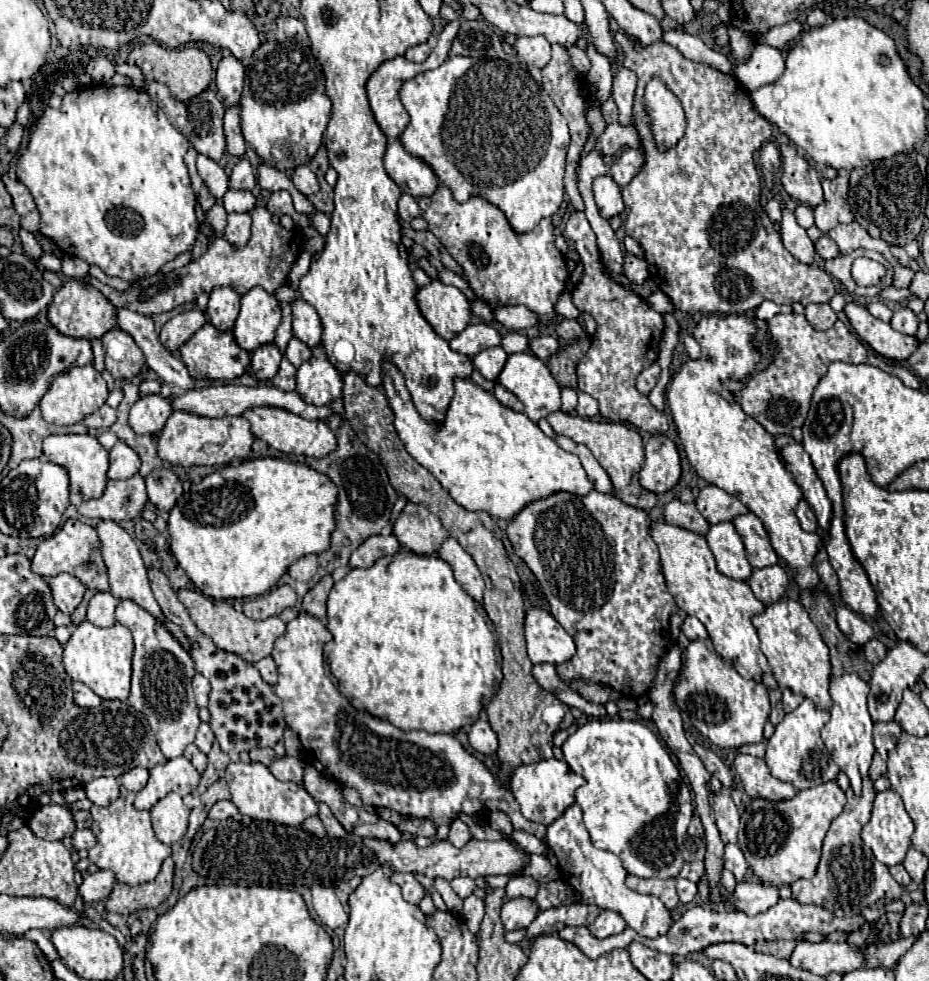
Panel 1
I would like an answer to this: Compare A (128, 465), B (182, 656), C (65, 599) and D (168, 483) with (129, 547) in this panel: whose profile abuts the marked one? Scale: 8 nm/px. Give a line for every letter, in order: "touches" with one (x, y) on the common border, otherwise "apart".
A: apart
B: touches (157, 621)
C: apart
D: apart

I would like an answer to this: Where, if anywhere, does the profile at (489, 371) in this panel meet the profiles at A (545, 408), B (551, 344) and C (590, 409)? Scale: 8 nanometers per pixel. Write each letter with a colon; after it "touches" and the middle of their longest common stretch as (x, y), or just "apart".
A: touches (502, 368)
B: apart
C: apart

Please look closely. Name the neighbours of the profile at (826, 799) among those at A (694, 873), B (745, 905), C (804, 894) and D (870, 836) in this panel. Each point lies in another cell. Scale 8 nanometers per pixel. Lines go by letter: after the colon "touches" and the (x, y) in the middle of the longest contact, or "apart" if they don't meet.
A: apart
B: touches (769, 885)
C: touches (822, 844)
D: apart

